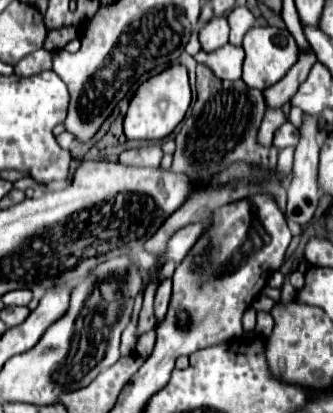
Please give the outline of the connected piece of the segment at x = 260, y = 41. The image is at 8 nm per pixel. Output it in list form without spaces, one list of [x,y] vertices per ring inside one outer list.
[[[254,27],[254,29],[250,29],[244,37],[242,47],[246,51],[242,81],[250,89],[260,89],[260,91],[278,83],[290,71],[290,67],[298,61],[298,55],[300,55],[298,45],[296,45],[294,37],[288,33],[288,29],[278,29],[278,27]]]

